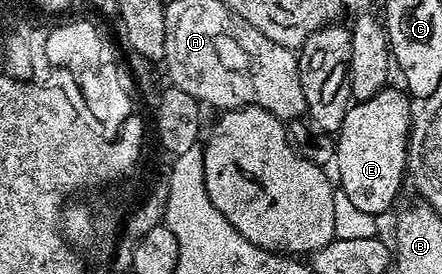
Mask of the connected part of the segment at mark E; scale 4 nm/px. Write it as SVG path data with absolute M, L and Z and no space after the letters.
M385 88L366 102L349 106L346 120L342 120L342 128L335 139L334 169L340 173L339 189L350 196L361 212L377 216L383 216L395 204L410 166L408 137L414 122L408 117L412 114L413 103L403 89L392 89Z

